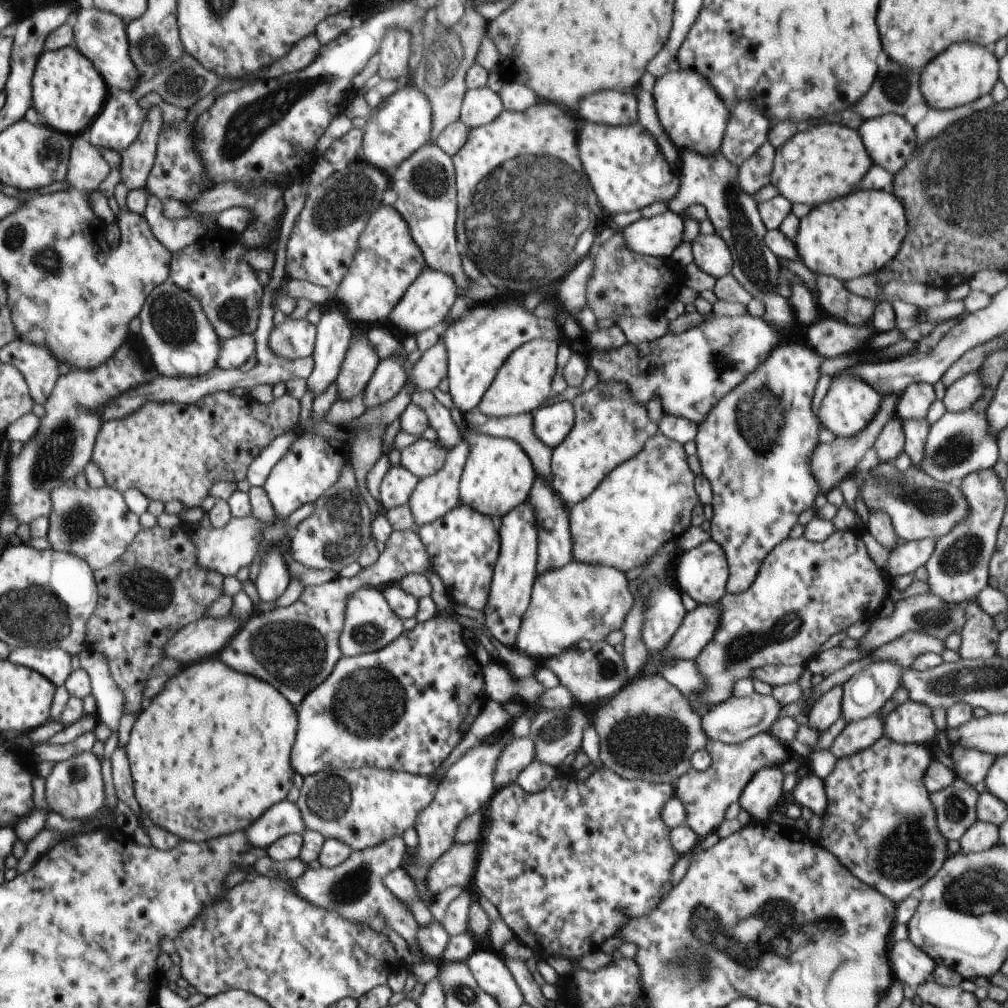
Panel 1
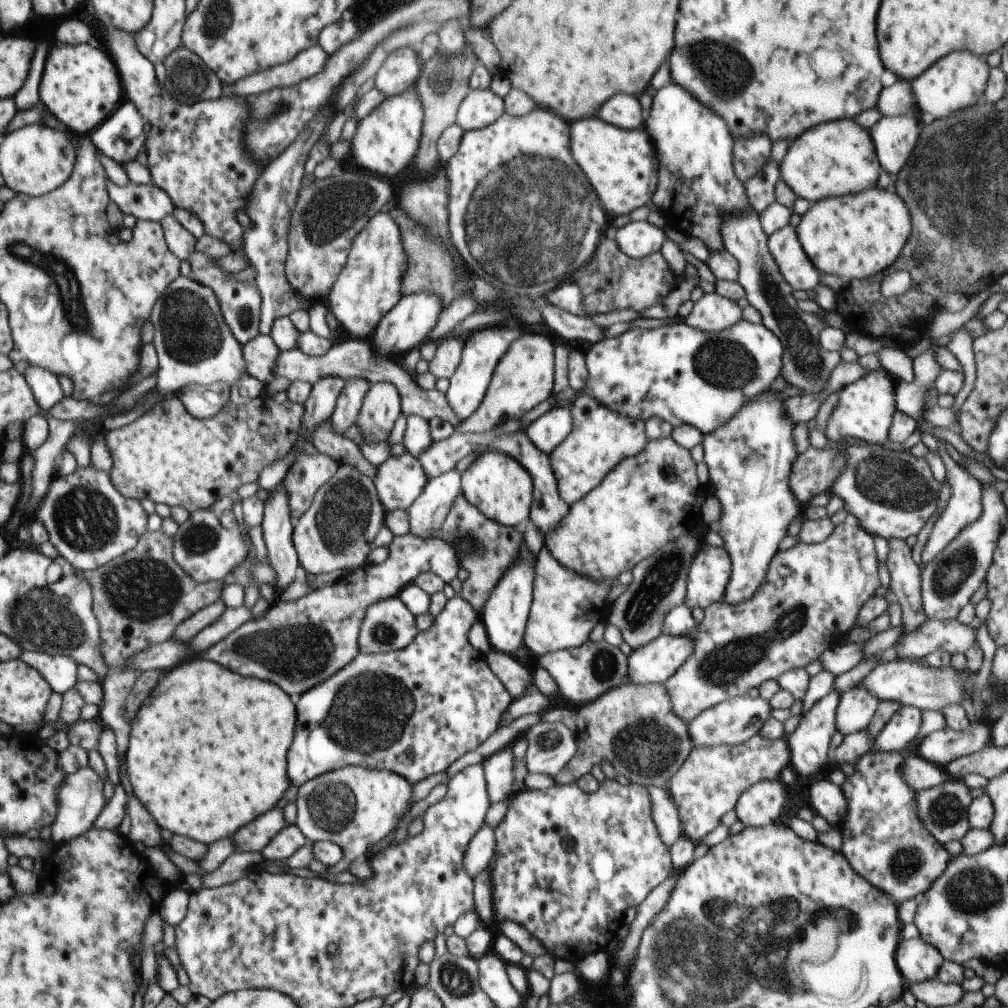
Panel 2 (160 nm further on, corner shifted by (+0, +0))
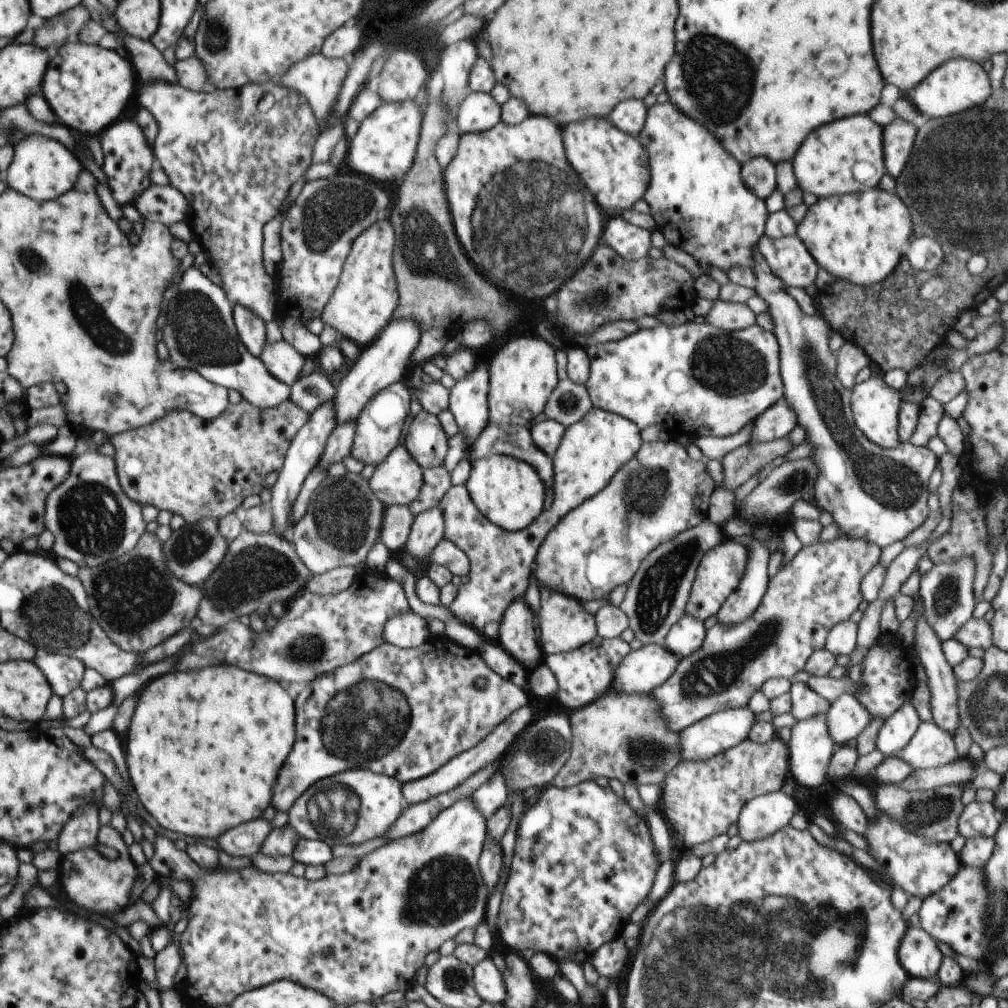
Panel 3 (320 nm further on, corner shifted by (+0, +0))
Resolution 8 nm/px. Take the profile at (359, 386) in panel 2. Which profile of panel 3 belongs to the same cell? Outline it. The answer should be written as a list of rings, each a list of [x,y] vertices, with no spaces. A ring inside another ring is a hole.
[[[355,422],[346,425],[336,425],[328,437],[325,451],[319,459],[318,466],[328,472],[328,468],[336,462],[343,460],[351,454],[353,438],[355,435]]]

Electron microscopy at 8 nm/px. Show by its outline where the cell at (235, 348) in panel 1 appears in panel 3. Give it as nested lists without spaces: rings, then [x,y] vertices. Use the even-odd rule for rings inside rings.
[[[284,340],[272,344],[267,342],[259,357],[267,366],[268,372],[288,386],[292,386],[298,380],[303,366],[308,361]]]

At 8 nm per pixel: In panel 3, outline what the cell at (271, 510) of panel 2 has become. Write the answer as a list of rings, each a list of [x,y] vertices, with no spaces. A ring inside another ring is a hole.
[[[335,398],[332,401],[321,404],[313,413],[310,413],[308,422],[298,431],[298,434],[292,439],[291,445],[287,450],[283,467],[281,468],[278,480],[271,488],[271,507],[273,514],[272,533],[278,533],[283,536],[283,531],[294,526],[290,518],[290,509],[292,503],[300,494],[303,482],[311,473],[311,470],[318,466],[319,459],[325,451],[325,446],[330,434],[336,426],[335,419]]]

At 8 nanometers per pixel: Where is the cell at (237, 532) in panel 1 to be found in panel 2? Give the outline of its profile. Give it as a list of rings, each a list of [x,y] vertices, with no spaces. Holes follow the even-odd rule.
[[[212,509],[195,511],[189,519],[181,524],[173,537],[173,557],[186,574],[196,582],[224,582],[229,574],[238,566],[248,553],[252,553],[252,543],[248,536],[248,528],[241,532],[239,525],[234,529],[225,529],[218,515]]]

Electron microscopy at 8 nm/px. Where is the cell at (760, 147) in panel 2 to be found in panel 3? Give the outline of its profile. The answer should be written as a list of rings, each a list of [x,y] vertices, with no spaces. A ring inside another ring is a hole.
[[[754,157],[741,166],[744,184],[763,201],[777,190],[775,164],[764,157]]]

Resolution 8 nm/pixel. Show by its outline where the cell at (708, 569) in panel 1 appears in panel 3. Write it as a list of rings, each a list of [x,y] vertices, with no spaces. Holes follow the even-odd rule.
[[[727,538],[709,550],[699,562],[690,596],[685,606],[685,614],[704,622],[710,616],[717,616],[723,602],[736,590],[749,559],[749,548],[739,539]]]

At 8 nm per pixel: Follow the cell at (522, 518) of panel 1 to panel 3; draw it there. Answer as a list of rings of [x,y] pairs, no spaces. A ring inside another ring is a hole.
[[[524,598],[516,599],[505,610],[495,641],[526,670],[543,664],[544,654],[536,638],[534,616]]]

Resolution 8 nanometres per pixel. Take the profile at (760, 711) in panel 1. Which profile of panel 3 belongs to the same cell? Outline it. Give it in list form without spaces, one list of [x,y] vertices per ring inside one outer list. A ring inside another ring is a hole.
[[[746,706],[739,709],[726,709],[691,724],[687,729],[679,732],[681,761],[705,761],[735,747],[749,738],[755,722],[755,714]]]

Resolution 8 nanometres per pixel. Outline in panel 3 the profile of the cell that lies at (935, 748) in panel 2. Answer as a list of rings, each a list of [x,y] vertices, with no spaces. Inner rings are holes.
[[[933,720],[921,721],[910,742],[897,754],[911,769],[931,769],[953,763],[959,754],[953,736]]]

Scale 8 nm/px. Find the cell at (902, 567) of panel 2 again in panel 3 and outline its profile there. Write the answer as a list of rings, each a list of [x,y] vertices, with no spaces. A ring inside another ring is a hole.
[[[921,617],[916,624],[915,636],[917,637],[917,648],[920,653],[919,659],[924,666],[927,676],[927,685],[930,693],[930,704],[933,716],[933,721],[952,736],[956,734],[959,728],[959,710],[958,710],[958,687],[957,678],[953,671],[953,666],[946,660],[941,642],[933,633],[932,627]]]

